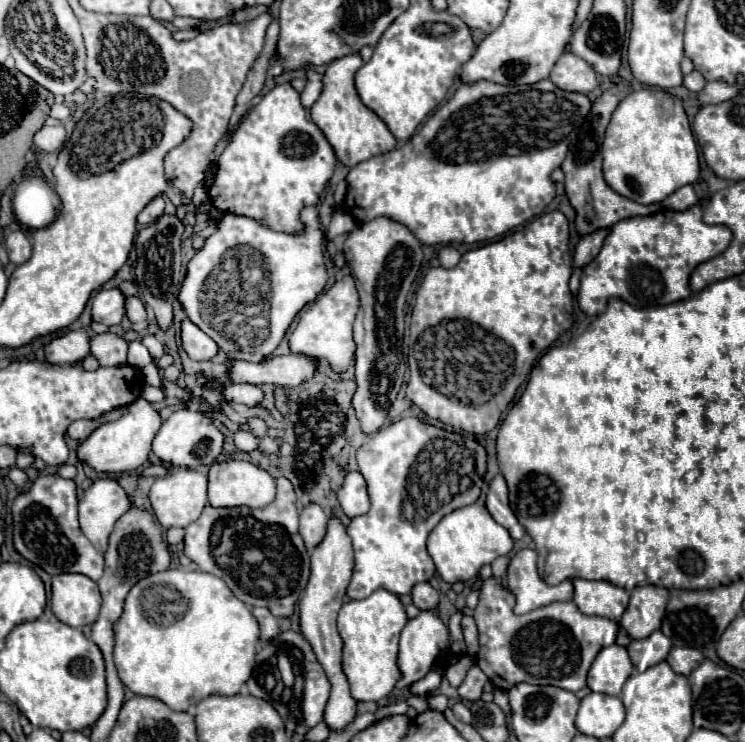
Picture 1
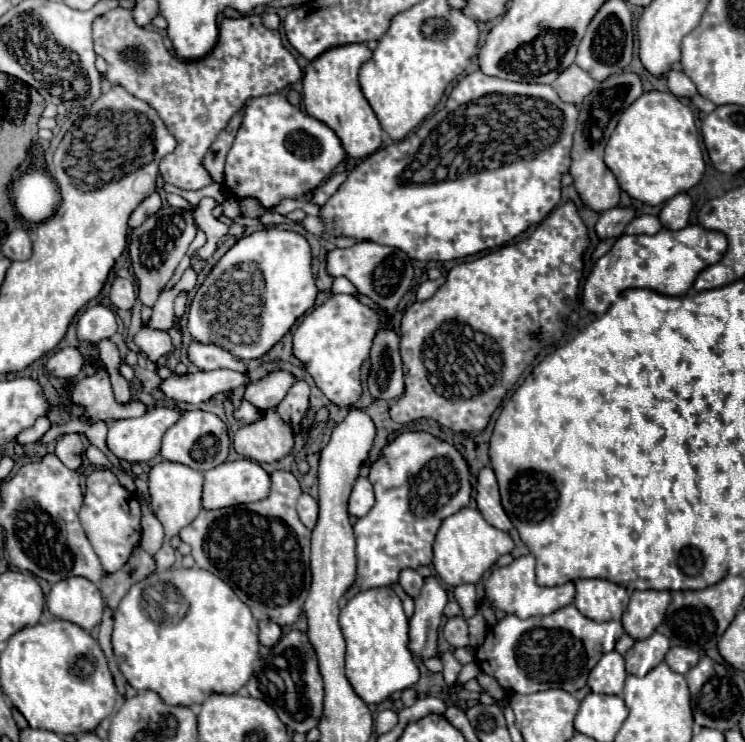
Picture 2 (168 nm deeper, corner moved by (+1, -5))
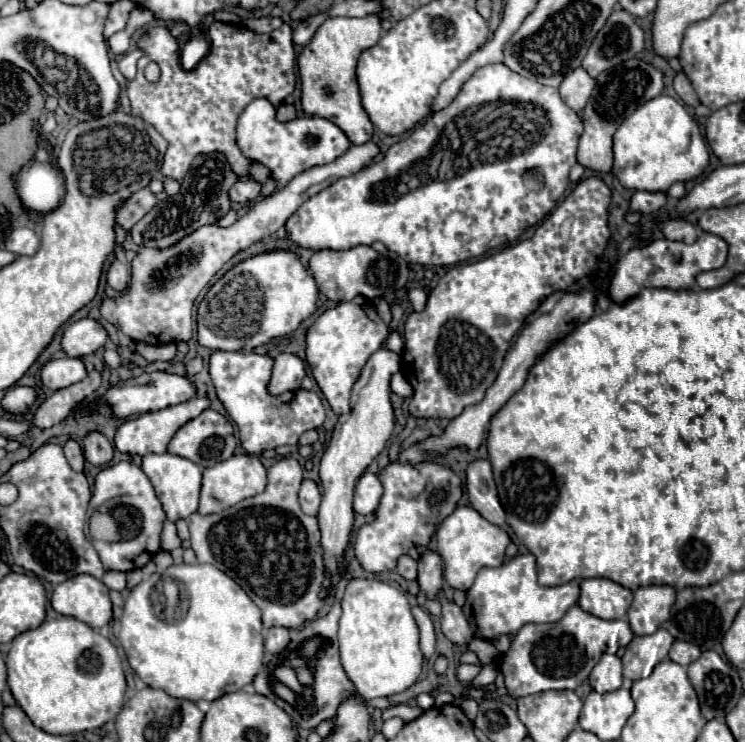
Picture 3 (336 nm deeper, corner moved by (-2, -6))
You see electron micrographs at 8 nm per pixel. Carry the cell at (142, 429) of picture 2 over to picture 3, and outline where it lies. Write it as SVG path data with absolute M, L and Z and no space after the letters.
M197 395L185 403L173 405L173 407L165 407L161 411L151 411L151 413L143 413L137 419L127 419L115 433L115 447L121 453L127 455L139 455L145 457L147 453L165 453L167 451L167 443L171 441L171 437L175 435L175 431L185 425L187 421L195 419L201 411L205 411L209 407L209 399L205 395Z

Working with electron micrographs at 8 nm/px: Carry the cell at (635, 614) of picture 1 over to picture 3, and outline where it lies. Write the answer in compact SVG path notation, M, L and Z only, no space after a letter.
M651 585L635 591L635 599L629 607L627 619L635 635L655 633L669 617L669 609L675 603L675 589L669 585Z

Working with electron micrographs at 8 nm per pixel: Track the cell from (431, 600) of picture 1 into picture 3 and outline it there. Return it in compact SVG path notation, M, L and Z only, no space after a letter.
M403 555L397 563L397 573L407 581L415 581L417 579L417 561L411 559L409 555Z

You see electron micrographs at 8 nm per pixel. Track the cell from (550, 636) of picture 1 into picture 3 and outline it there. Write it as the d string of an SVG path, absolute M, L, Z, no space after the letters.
M573 605L561 621L555 623L529 623L523 625L509 645L509 649L499 657L499 671L505 677L505 687L511 697L523 697L533 695L539 691L551 691L551 689L577 689L591 673L591 669L597 665L599 657L603 655L609 639L609 627L611 621L603 621L591 613L585 613L579 605Z

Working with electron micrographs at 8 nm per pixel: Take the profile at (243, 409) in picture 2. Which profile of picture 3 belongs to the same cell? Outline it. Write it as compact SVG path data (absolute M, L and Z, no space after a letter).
M213 351L209 357L209 375L217 389L217 397L229 417L237 423L241 445L251 455L259 455L261 451L275 449L279 445L295 445L301 433L317 429L325 421L325 407L313 391L299 389L283 393L281 397L271 397L267 393L271 367L273 359L257 353Z

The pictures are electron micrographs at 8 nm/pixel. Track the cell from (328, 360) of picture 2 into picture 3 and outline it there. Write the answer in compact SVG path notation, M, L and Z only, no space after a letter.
M355 297L351 301L337 303L335 307L321 313L307 329L305 353L309 371L337 415L343 415L347 413L347 409L351 409L349 407L351 389L359 379L363 365L383 345L387 335L389 335L387 323L377 315L371 301L367 301L365 297Z

